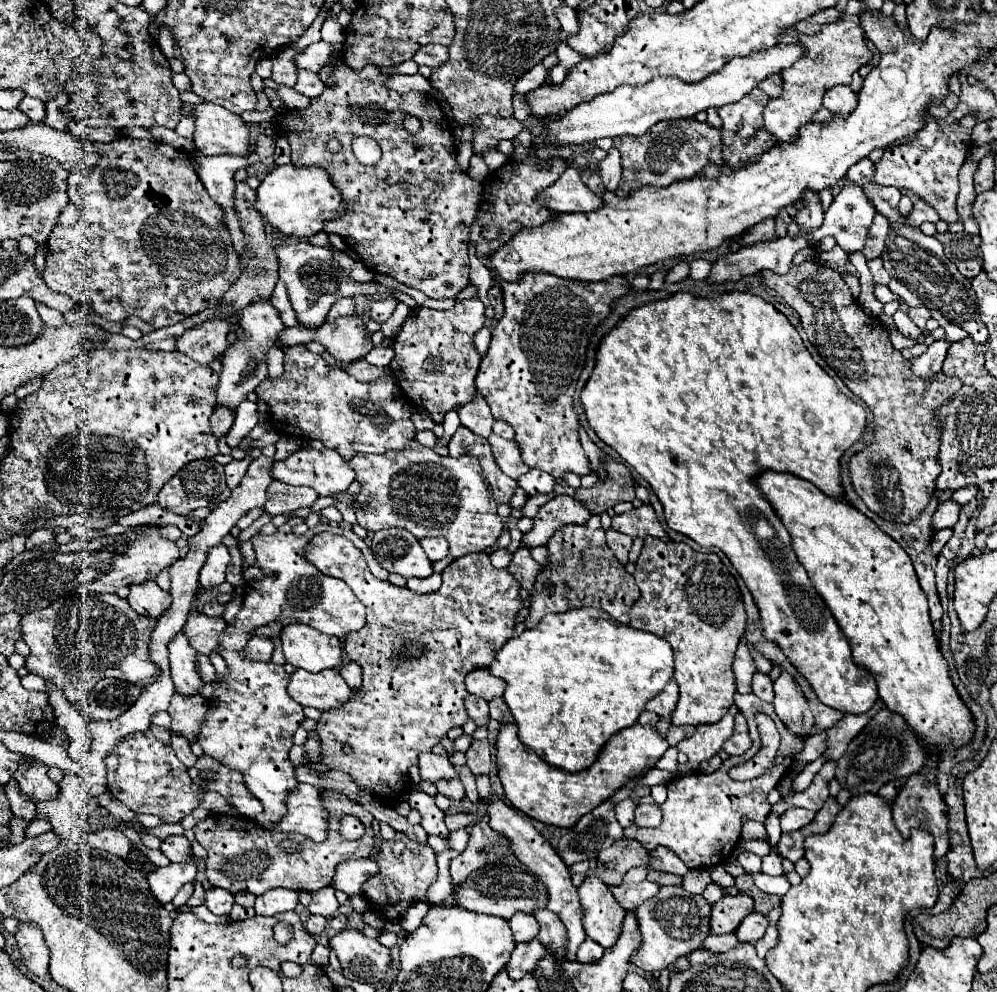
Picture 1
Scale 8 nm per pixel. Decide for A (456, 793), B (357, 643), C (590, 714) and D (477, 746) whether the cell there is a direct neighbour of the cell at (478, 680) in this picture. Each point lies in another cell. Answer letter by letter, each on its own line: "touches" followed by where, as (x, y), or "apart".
A: apart
B: touches (467, 674)
C: touches (500, 677)
D: apart

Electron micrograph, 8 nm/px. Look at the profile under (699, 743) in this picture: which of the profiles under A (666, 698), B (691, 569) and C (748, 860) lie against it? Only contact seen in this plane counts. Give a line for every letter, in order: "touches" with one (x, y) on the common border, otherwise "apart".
A: apart
B: touches (712, 722)
C: apart

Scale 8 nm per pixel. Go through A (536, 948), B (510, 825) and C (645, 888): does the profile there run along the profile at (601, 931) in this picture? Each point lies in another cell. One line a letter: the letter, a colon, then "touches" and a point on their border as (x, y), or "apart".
A: apart
B: touches (582, 912)
C: touches (617, 899)

